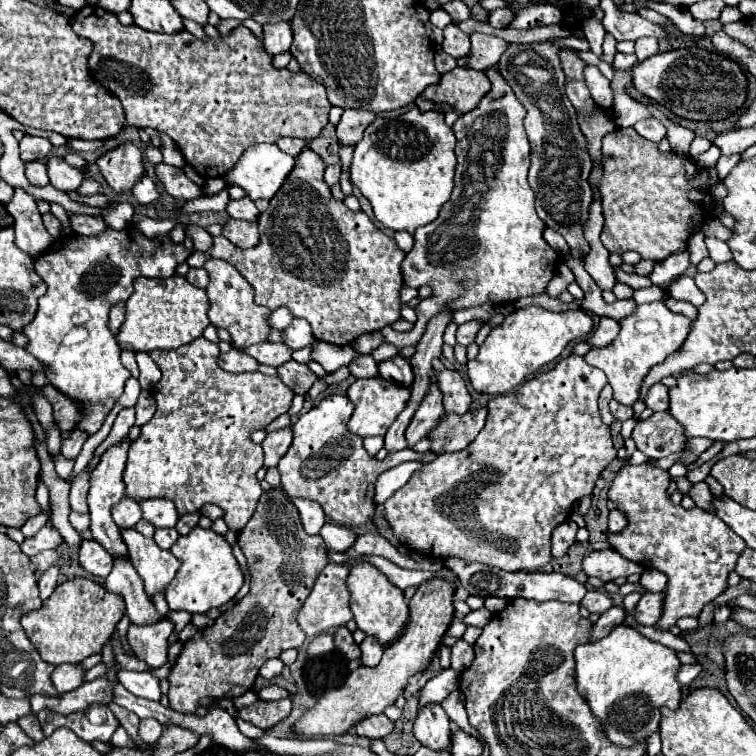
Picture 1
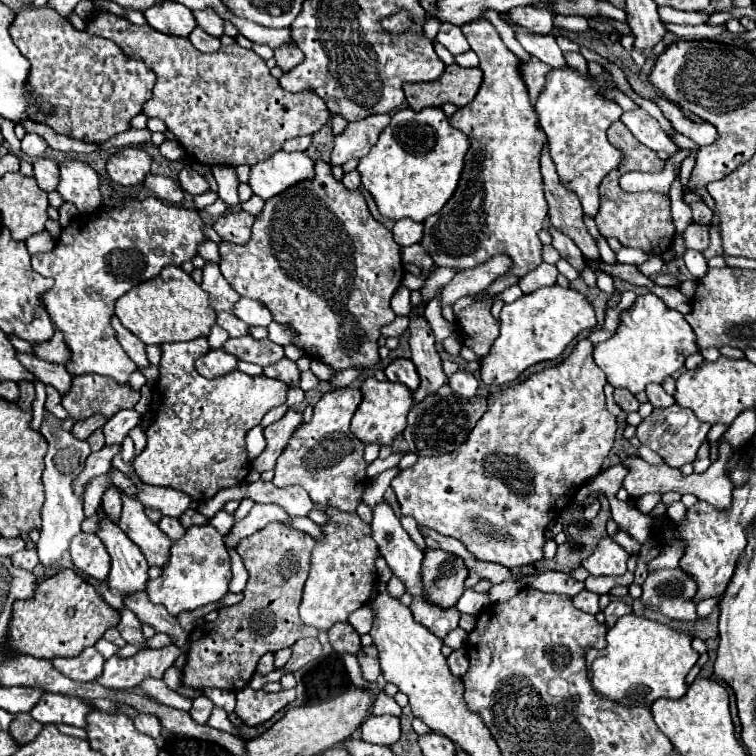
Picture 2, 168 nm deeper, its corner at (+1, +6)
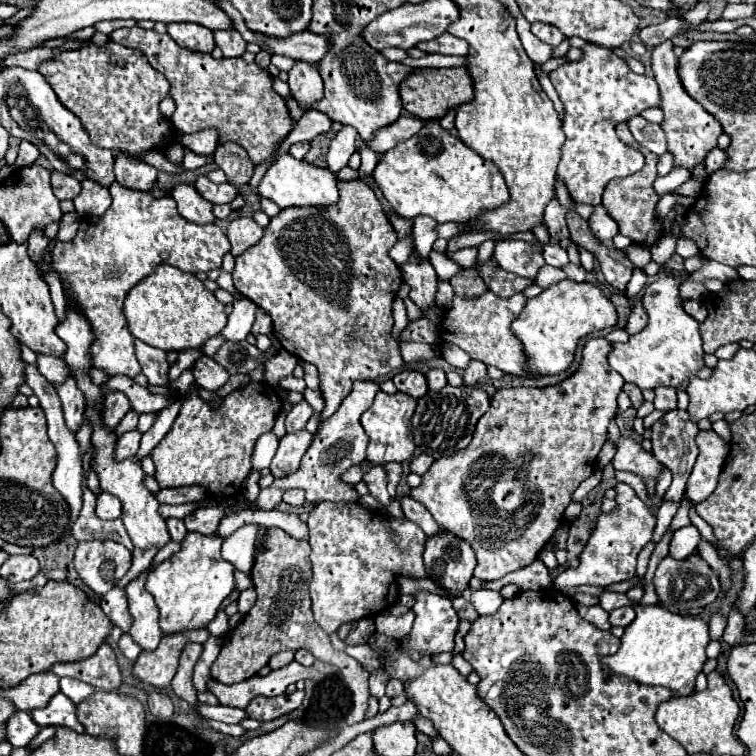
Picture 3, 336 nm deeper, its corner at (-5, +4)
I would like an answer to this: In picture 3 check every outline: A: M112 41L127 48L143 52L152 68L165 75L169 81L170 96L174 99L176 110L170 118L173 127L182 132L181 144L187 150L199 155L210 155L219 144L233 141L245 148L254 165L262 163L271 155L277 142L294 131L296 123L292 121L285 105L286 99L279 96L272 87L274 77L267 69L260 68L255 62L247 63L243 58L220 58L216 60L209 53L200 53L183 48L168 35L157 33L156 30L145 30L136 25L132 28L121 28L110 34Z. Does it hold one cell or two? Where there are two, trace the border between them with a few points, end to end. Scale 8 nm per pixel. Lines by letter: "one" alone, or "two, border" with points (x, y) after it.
A: two, border (182, 134), (212, 127), (218, 134), (219, 143)

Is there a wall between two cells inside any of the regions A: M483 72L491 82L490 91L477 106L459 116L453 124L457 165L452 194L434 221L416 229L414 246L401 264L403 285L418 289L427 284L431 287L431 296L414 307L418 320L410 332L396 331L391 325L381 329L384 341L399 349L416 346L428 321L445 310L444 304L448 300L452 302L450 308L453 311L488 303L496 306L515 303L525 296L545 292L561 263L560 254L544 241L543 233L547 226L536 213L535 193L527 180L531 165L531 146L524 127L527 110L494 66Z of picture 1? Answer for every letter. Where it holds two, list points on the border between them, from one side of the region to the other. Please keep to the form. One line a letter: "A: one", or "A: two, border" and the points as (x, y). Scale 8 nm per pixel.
A: one

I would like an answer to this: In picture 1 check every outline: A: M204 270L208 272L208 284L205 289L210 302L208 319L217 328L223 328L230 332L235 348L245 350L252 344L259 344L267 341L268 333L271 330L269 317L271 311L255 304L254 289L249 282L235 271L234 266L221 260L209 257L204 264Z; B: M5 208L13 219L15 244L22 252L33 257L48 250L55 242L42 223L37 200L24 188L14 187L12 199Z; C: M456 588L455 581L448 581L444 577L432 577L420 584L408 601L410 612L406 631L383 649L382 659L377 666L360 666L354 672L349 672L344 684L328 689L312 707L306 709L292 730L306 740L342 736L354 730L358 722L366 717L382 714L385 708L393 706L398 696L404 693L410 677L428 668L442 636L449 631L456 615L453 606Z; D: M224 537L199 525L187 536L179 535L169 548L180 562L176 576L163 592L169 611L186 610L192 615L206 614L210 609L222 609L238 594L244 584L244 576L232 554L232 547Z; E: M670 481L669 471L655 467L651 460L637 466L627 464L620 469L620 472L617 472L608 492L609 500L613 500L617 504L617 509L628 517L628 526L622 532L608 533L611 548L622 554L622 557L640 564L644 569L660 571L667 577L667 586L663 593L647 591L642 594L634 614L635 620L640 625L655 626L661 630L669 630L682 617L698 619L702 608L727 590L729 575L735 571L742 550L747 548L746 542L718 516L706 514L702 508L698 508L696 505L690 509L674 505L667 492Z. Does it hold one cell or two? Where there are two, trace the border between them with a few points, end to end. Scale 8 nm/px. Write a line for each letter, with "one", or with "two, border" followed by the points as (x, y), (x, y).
A: one
B: one
C: one
D: one
E: two, border (663, 593), (662, 613), (655, 625)

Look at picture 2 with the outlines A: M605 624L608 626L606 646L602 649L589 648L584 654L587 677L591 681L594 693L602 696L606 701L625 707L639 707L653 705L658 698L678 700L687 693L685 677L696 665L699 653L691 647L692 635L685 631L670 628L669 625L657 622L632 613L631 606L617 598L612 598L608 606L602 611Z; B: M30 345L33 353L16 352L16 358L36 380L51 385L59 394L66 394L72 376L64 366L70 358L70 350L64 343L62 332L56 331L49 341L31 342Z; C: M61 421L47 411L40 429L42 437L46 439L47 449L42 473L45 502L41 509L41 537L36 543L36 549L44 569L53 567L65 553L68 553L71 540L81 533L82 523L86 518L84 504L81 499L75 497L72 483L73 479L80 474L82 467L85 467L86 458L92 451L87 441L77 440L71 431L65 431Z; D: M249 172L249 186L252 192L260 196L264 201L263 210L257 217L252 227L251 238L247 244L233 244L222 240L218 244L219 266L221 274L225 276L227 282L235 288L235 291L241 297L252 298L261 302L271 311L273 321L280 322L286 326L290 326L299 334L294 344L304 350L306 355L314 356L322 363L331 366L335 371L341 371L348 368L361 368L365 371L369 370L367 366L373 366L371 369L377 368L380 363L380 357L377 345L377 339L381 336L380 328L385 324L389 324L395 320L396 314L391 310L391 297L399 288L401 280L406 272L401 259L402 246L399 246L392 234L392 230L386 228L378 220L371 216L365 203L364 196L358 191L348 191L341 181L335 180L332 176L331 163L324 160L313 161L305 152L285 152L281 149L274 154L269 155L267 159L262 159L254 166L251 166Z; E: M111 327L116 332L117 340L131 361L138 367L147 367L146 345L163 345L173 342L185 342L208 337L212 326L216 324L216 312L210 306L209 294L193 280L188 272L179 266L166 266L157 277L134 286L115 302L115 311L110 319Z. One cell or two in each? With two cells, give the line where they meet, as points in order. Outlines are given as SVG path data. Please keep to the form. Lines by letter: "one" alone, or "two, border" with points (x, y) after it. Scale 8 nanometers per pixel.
A: two, border (631, 613), (623, 615), (608, 628)
B: two, border (33, 353), (43, 359), (63, 365)
C: one
D: two, border (314, 161), (313, 174), (310, 177), (296, 181), (288, 188), (263, 200)
E: two, border (114, 312), (118, 320), (145, 345)

